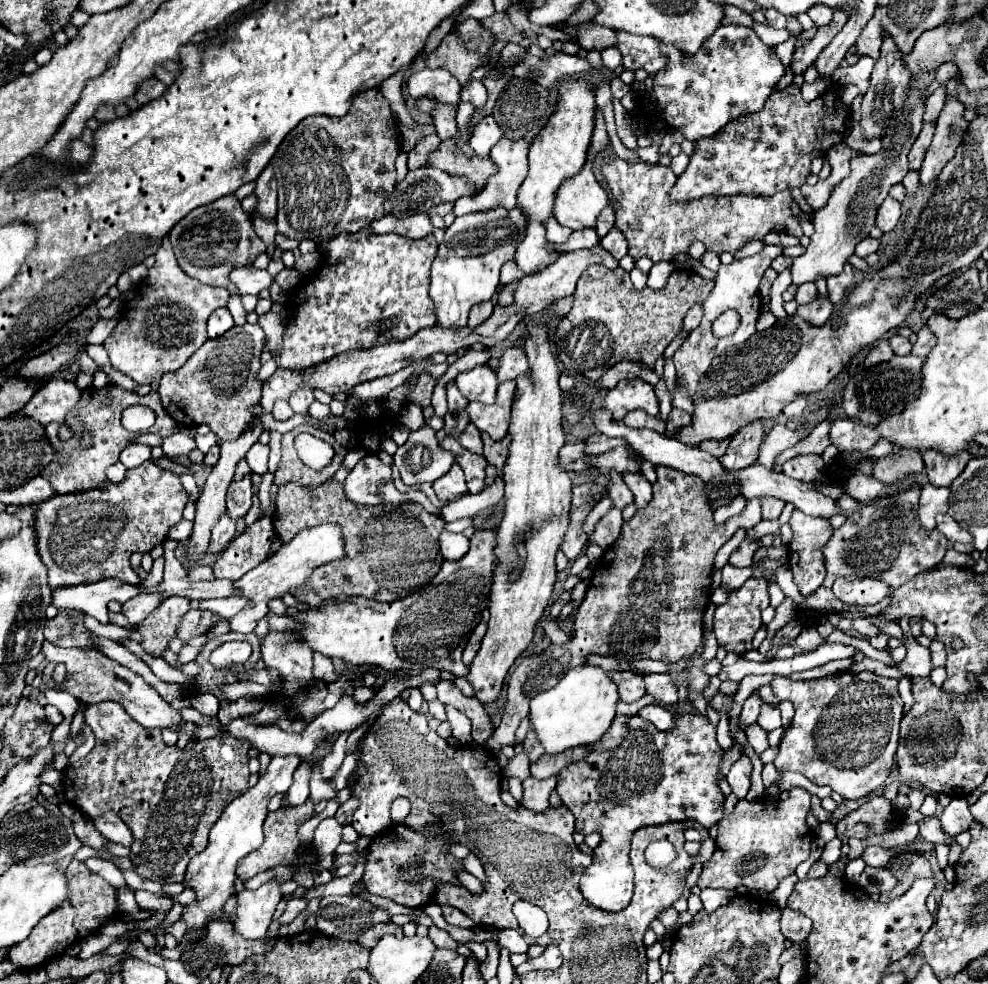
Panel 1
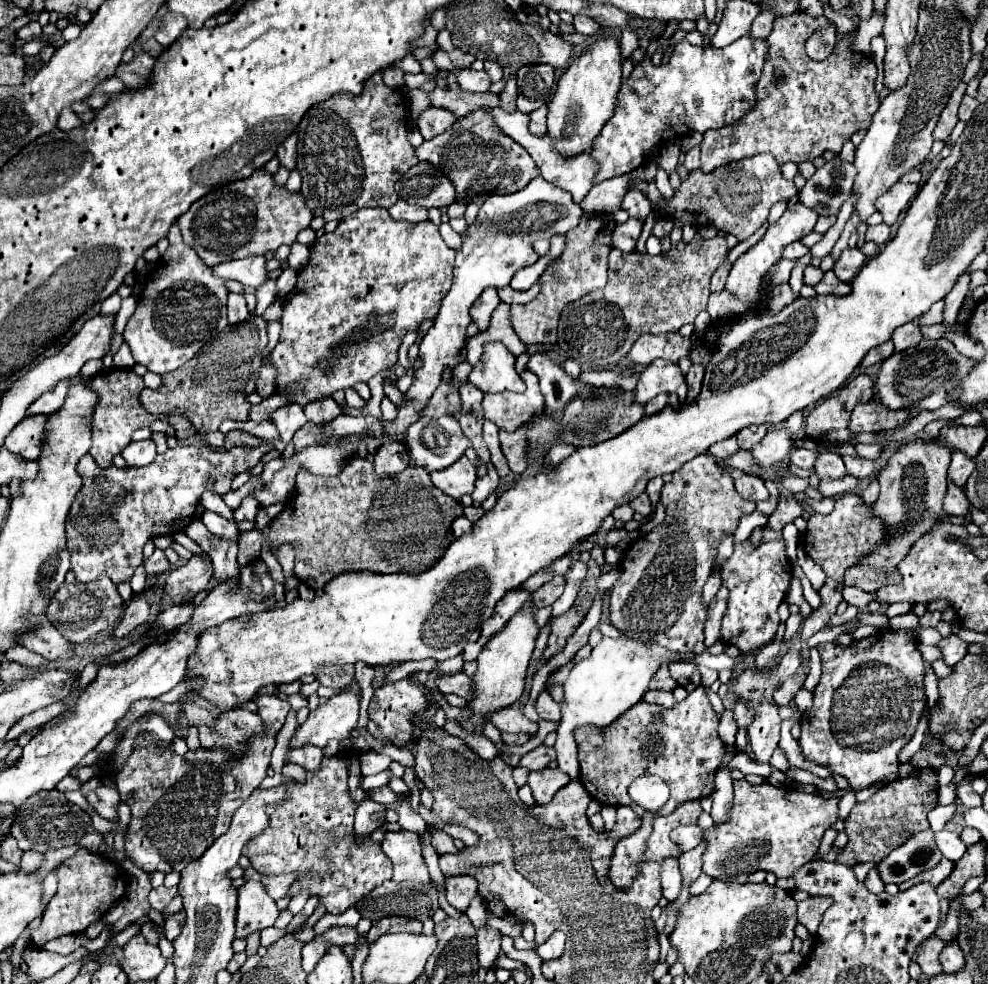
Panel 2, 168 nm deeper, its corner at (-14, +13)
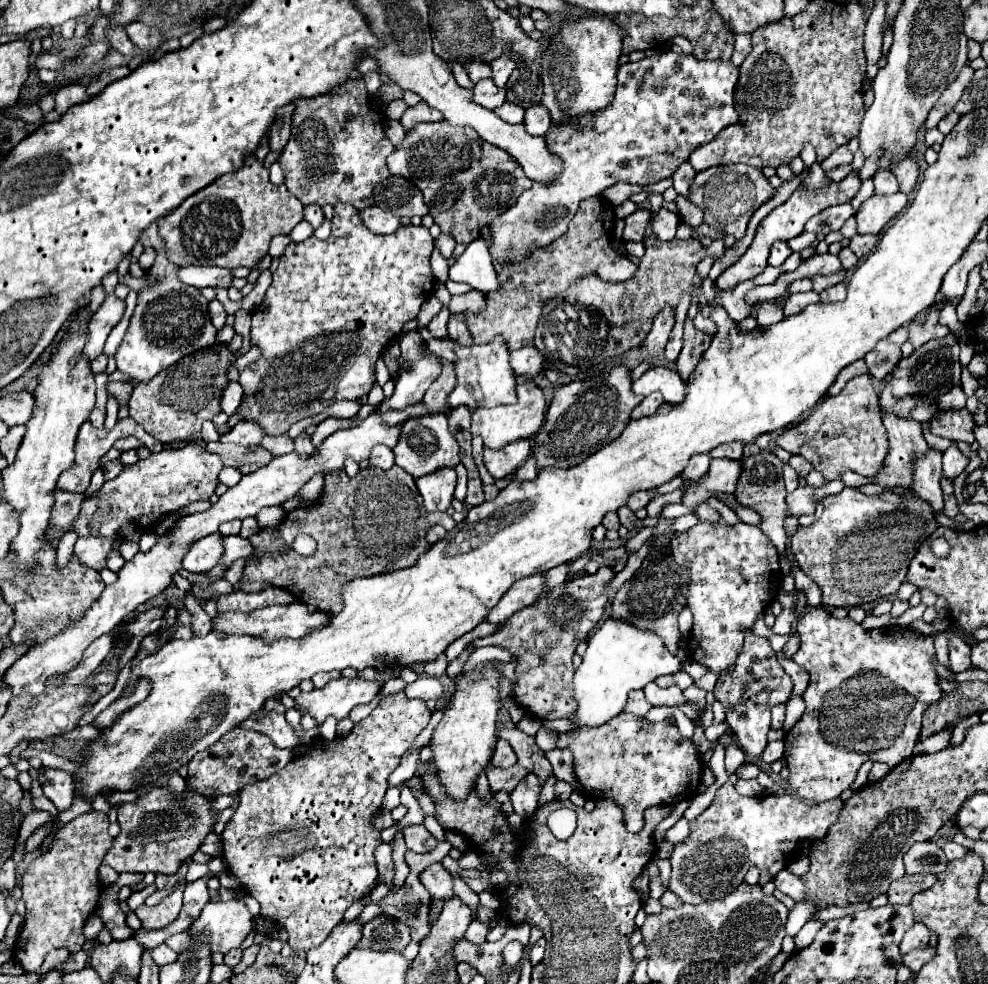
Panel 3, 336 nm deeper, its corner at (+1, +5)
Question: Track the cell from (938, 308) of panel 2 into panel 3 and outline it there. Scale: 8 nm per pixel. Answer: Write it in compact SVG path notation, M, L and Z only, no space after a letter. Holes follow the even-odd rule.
M950 301L940 311L940 323L948 325L950 331L960 331L960 323L958 323L958 317L956 317L956 307Z

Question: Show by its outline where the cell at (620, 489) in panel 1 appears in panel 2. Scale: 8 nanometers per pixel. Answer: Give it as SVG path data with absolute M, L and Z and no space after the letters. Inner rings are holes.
M641 493L639 497L635 497L629 505L631 505L637 513L641 513L641 515L649 515L649 513L651 513L651 501L649 501L647 493Z

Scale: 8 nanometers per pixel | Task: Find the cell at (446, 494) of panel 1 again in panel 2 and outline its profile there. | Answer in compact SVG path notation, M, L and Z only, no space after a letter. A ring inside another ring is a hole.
M461 457L447 469L431 473L431 481L435 483L435 487L451 495L453 499L459 499L465 493L473 493L475 479L475 465L471 465L467 457Z

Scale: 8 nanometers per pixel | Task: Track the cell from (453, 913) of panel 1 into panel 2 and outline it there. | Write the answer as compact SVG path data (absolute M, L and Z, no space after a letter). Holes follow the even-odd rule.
M471 875L447 877L445 879L445 889L447 889L449 905L453 905L457 911L465 913L471 899L477 895L477 881Z

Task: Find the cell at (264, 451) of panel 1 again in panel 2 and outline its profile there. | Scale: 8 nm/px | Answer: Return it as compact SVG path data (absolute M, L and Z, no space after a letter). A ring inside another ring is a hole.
M263 441L259 447L235 447L231 451L213 451L211 447L177 445L157 455L153 463L145 467L107 467L101 469L85 455L77 471L83 475L83 487L69 509L65 523L67 529L67 551L71 555L71 571L81 583L107 575L115 585L131 579L133 571L143 561L143 545L159 535L175 535L191 523L197 501L205 491L205 481L215 473L215 491L227 493L231 477L255 467L265 453L273 447Z

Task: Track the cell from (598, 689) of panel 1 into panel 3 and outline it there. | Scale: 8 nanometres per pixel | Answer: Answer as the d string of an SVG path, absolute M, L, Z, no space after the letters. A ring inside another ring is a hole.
M608 619L590 637L584 661L574 675L578 711L570 719L578 721L580 727L600 727L622 713L630 691L644 689L656 677L676 673L680 669L680 661L664 647L658 635L652 635L652 631L640 631L622 619Z

